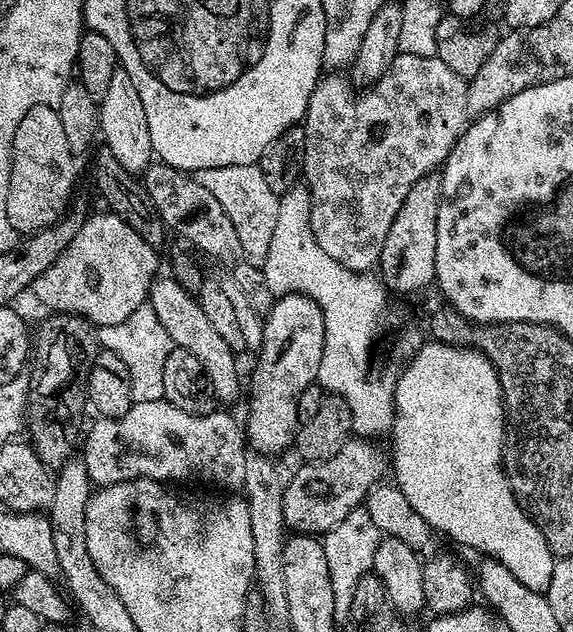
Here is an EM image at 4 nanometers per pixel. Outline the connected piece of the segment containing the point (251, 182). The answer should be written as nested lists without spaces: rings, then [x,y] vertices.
[[[258,164],[196,169],[193,176],[197,183],[201,183],[216,196],[229,219],[233,221],[246,260],[261,267],[268,257],[270,240],[273,239],[274,228],[277,227],[280,196],[270,189]]]

